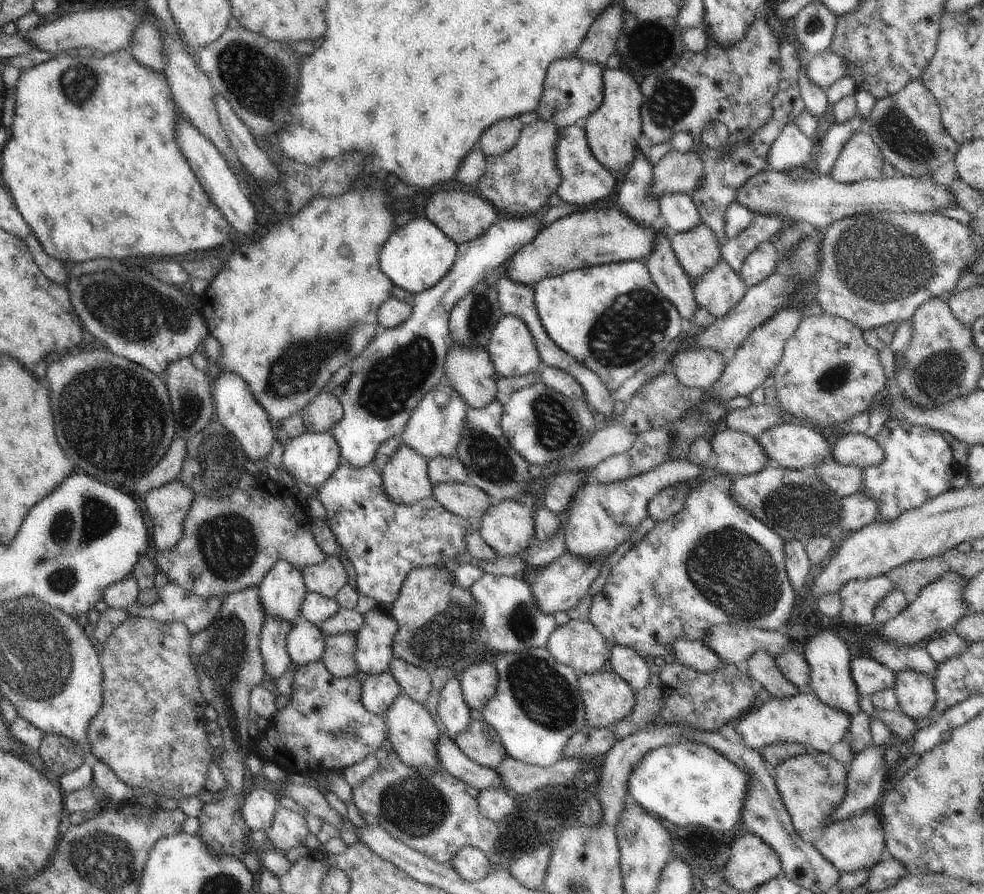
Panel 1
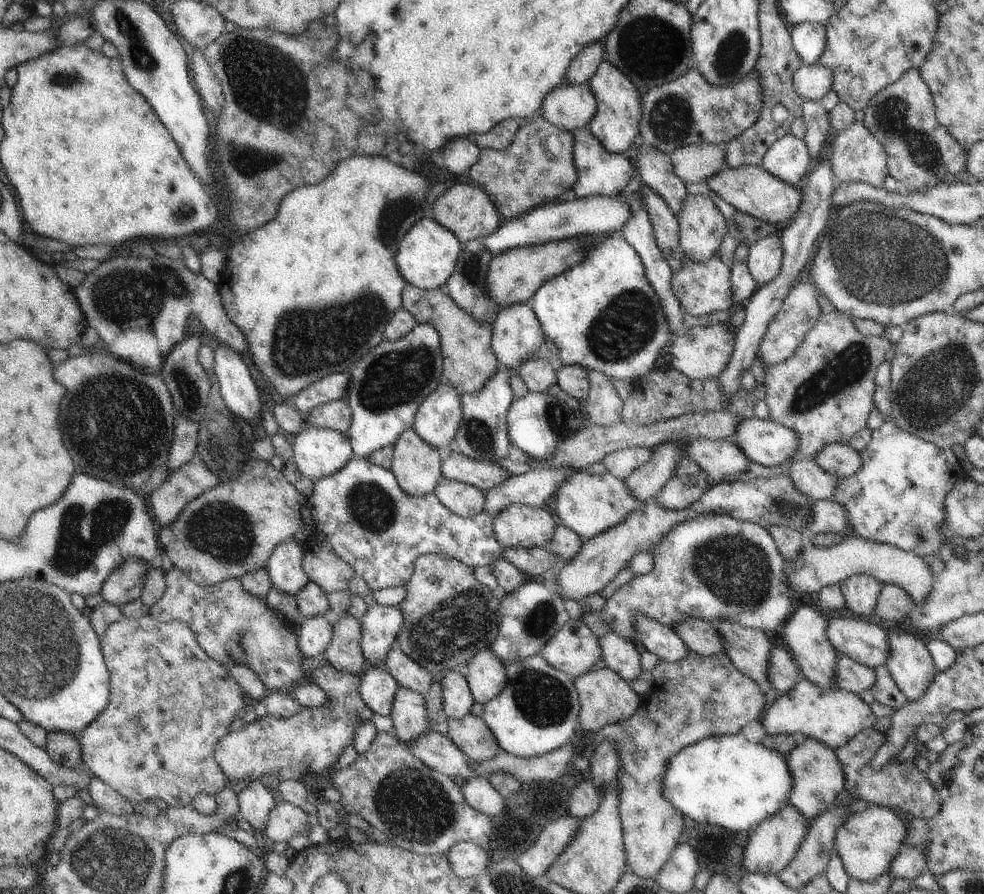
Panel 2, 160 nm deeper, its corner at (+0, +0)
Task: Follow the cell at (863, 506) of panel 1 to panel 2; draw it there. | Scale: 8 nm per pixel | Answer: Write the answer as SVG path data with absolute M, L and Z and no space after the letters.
M831 498L823 501L815 501L811 510L813 517L809 522L809 528L814 534L820 533L844 533L850 532L849 521L845 513L845 508L834 502Z

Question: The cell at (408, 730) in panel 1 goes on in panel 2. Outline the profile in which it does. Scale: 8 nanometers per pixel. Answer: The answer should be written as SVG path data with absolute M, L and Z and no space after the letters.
M398 687L390 716L392 731L403 745L408 746L409 742L430 730L425 697L408 687Z

